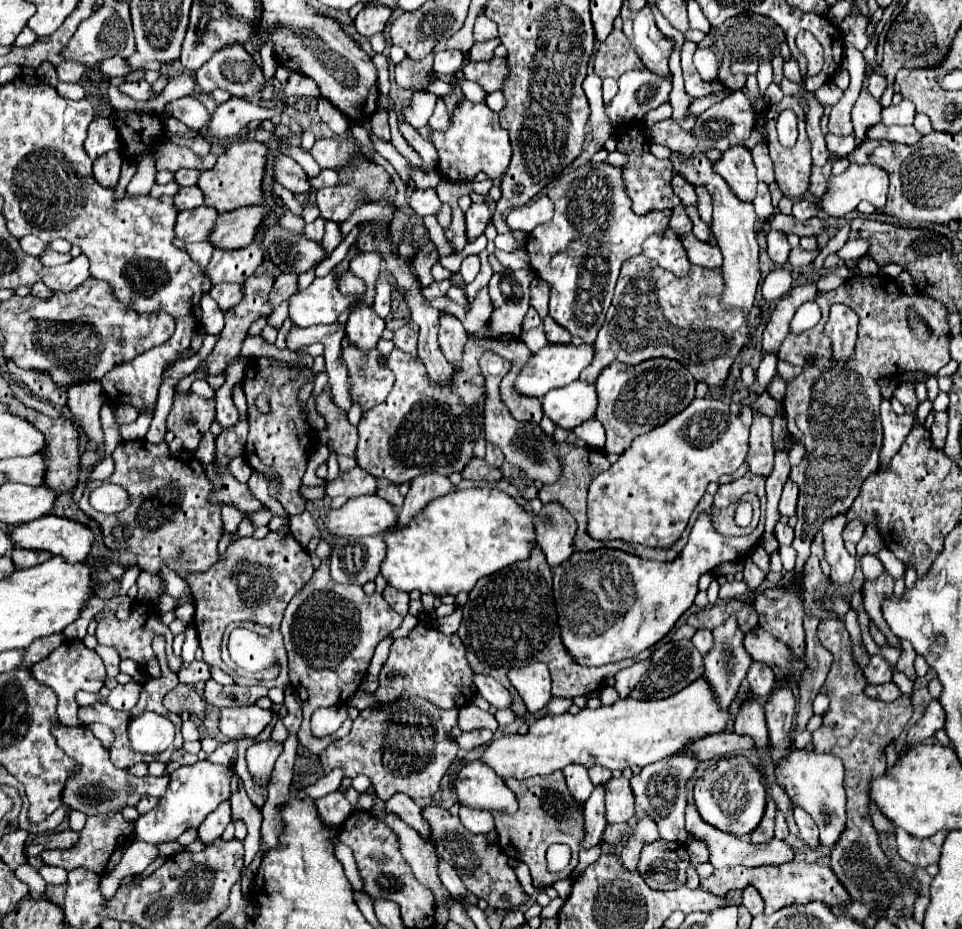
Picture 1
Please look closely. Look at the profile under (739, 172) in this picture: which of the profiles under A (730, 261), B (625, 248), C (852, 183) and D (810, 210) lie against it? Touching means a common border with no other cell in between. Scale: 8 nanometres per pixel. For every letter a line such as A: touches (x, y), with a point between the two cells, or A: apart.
A: touches (729, 186)
B: apart
C: apart
D: apart

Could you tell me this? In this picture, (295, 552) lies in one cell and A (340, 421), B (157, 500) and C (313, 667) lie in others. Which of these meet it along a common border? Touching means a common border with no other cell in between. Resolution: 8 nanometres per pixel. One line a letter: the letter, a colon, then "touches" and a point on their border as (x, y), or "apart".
A: apart
B: touches (201, 570)
C: touches (294, 595)

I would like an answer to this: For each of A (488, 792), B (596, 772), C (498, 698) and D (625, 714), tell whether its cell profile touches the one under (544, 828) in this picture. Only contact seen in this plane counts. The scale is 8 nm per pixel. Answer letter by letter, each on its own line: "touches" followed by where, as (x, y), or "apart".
A: touches (515, 799)
B: apart
C: apart
D: touches (532, 776)

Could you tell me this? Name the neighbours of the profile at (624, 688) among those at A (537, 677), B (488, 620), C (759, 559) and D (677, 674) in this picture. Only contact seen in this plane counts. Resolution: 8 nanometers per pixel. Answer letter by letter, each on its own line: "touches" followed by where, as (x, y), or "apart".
A: apart
B: touches (624, 667)
C: apart
D: touches (640, 679)

